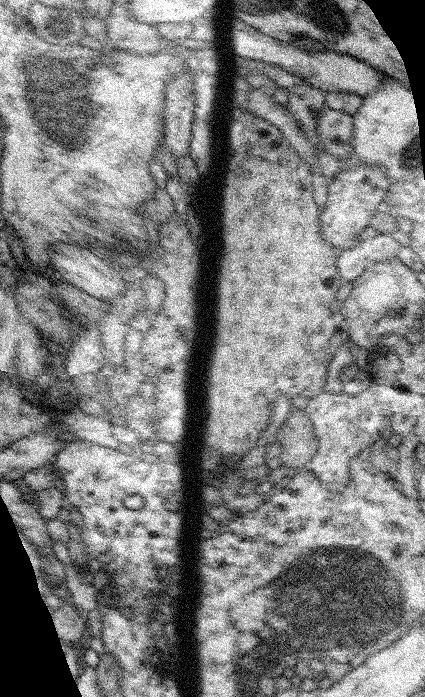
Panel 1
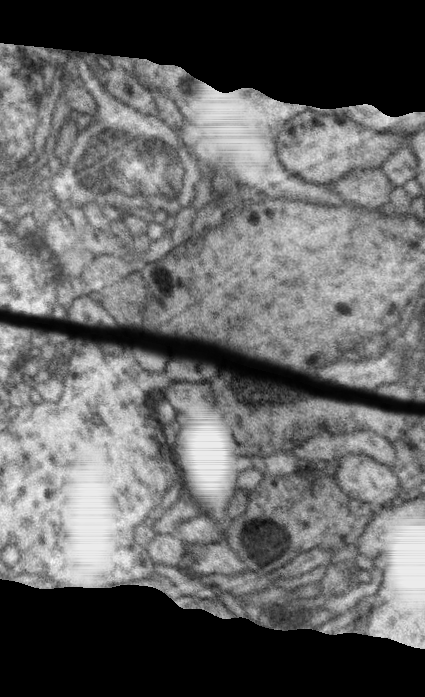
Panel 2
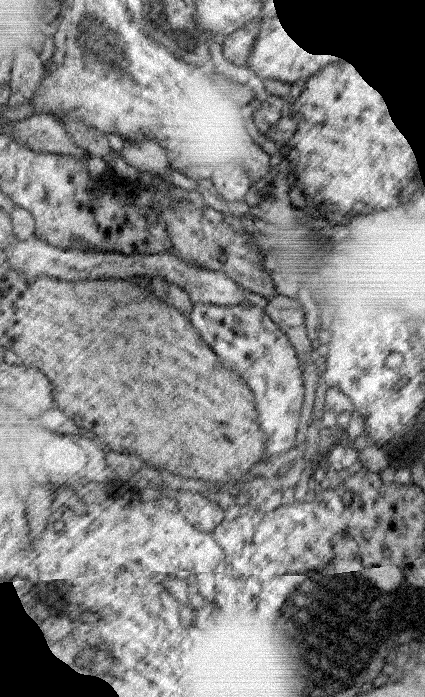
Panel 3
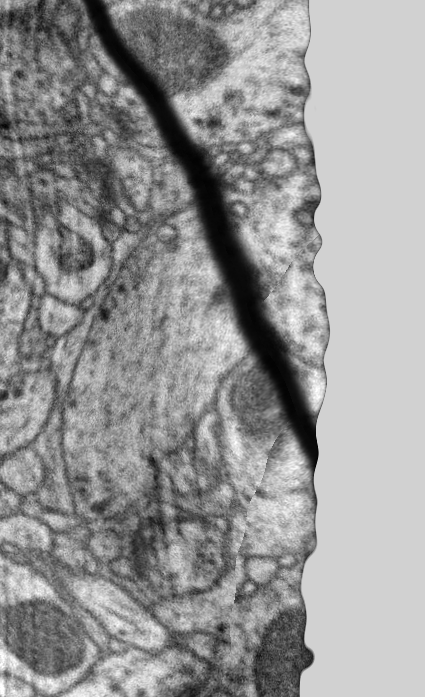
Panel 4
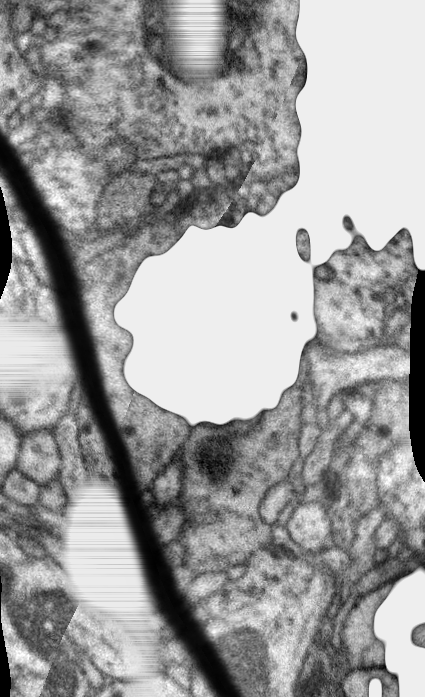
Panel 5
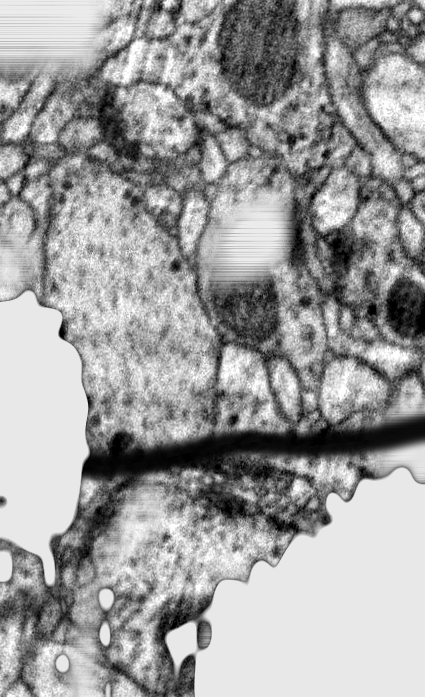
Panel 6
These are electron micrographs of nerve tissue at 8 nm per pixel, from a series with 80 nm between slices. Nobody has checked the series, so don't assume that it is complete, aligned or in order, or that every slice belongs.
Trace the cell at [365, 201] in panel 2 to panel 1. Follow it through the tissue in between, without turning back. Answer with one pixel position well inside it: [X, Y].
[335, 126]

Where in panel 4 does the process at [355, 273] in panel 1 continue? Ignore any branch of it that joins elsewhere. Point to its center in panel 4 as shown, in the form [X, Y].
[58, 320]

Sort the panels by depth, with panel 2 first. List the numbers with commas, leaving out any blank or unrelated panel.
2, 6, 4, 5, 1, 3

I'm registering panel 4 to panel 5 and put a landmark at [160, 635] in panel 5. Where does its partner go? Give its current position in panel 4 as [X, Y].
[171, 602]

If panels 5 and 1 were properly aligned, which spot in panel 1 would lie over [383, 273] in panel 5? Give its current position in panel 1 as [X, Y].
[85, 524]

